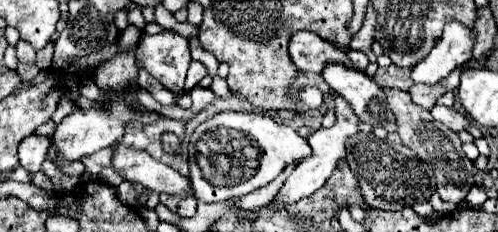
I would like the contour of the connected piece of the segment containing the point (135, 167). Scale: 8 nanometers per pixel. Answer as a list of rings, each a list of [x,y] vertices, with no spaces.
[[[115,146],[113,168],[125,180],[139,182],[141,186],[151,188],[155,192],[195,196],[189,176],[179,174],[171,166],[165,166],[163,162],[151,158],[151,154],[147,152],[127,148],[127,146]]]

